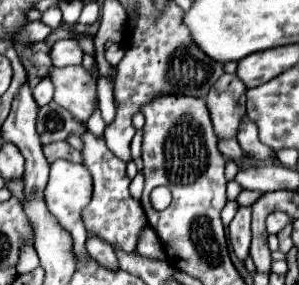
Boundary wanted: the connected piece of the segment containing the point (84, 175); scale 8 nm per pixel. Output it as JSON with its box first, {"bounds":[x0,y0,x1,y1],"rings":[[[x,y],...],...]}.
{"bounds":[44,159,92,263],"rings":[[[58,159],[52,163],[52,171],[50,171],[50,181],[48,181],[48,187],[44,191],[46,195],[46,205],[48,205],[48,211],[60,221],[60,225],[64,229],[68,229],[74,237],[74,253],[78,257],[78,261],[86,263],[90,259],[90,253],[86,251],[86,229],[84,229],[84,223],[82,223],[82,209],[90,203],[92,199],[92,177],[90,177],[90,171],[82,165],[82,163],[70,163],[66,159]]]}

